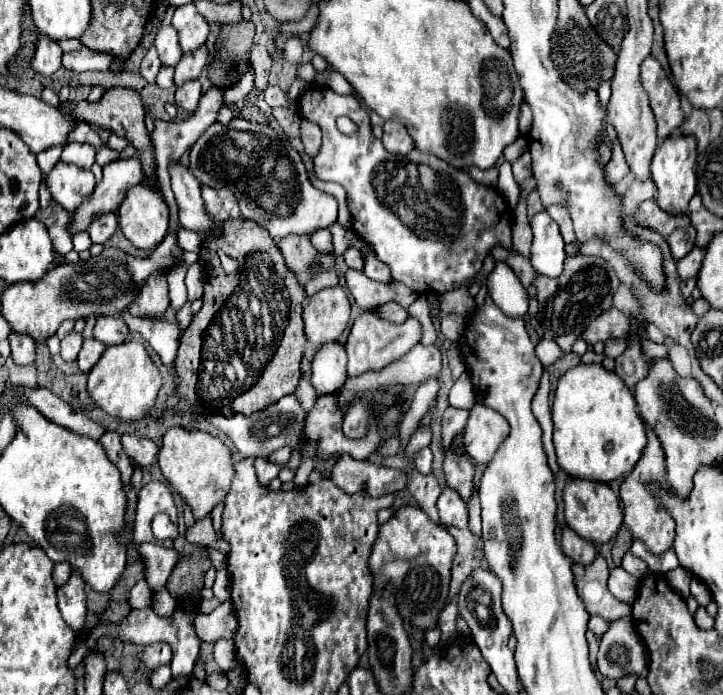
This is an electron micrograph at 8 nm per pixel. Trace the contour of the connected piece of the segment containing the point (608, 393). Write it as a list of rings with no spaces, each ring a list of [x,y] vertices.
[[[577,364],[575,368],[567,370],[555,390],[555,400],[553,400],[553,444],[557,452],[557,462],[559,466],[575,478],[585,478],[585,480],[595,480],[595,482],[611,482],[627,472],[633,470],[635,462],[643,454],[643,446],[647,444],[647,434],[645,434],[645,422],[637,412],[637,402],[629,386],[615,374],[605,370],[601,364]]]

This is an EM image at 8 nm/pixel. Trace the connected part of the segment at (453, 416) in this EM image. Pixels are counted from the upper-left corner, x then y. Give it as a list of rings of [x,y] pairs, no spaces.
[[[449,406],[445,410],[445,414],[443,414],[443,448],[449,448],[453,436],[465,428],[467,418],[469,418],[469,410],[461,410],[455,406]]]

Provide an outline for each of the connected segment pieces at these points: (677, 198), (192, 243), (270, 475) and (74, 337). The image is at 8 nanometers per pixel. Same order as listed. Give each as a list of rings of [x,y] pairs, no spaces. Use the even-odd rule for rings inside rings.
[[[669,136],[661,146],[657,146],[655,156],[651,160],[651,174],[657,186],[657,202],[669,214],[687,212],[687,204],[695,194],[697,176],[695,176],[695,162],[697,162],[697,140],[693,136]]]
[[[180,226],[177,239],[180,248],[182,248],[183,250],[191,252],[200,251],[201,237],[194,232],[186,230],[182,226]]]
[[[255,460],[255,472],[257,472],[257,480],[261,486],[267,486],[279,474],[279,470],[281,470],[281,466],[261,464],[261,460]]]
[[[71,332],[69,336],[65,336],[65,338],[61,340],[61,352],[59,352],[61,358],[63,358],[65,362],[77,360],[77,354],[79,354],[79,350],[81,350],[81,344],[83,344],[81,334]]]

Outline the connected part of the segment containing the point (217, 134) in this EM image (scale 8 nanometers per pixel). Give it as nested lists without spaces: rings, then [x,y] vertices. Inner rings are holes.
[[[235,118],[227,126],[213,122],[191,146],[189,170],[203,184],[215,190],[229,188],[241,208],[241,216],[263,226],[273,240],[279,240],[287,234],[311,234],[319,228],[325,228],[337,220],[337,200],[331,194],[317,190],[307,178],[305,166],[297,150],[291,146],[287,136],[279,136],[269,124],[255,124],[243,118]]]

